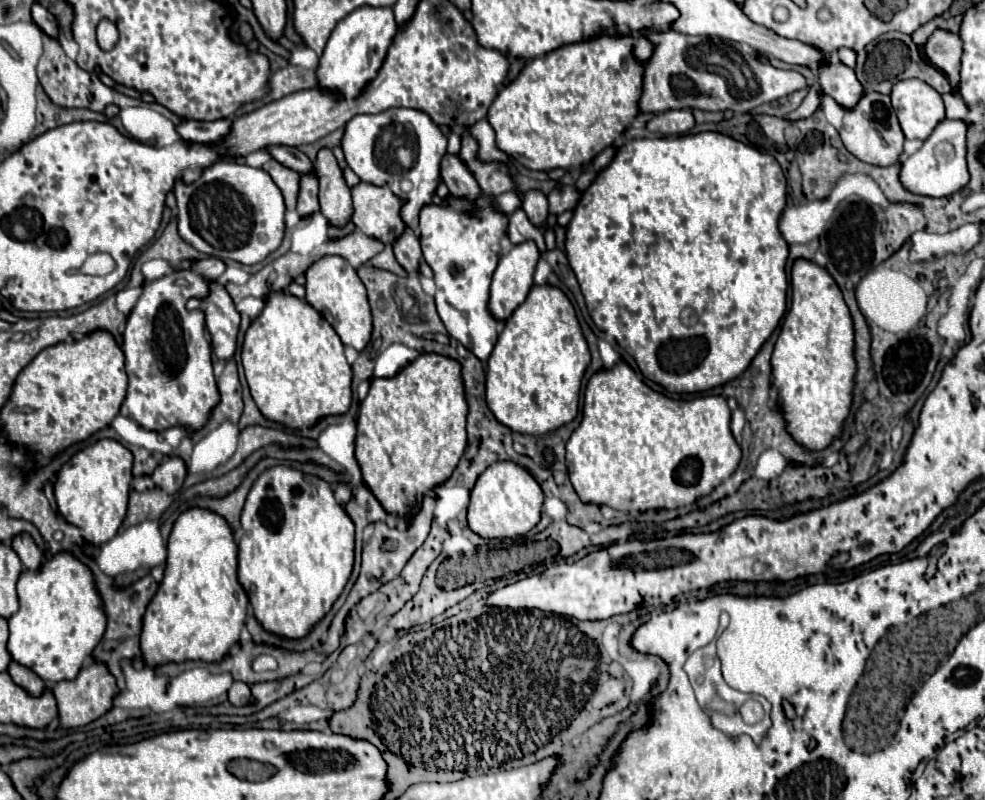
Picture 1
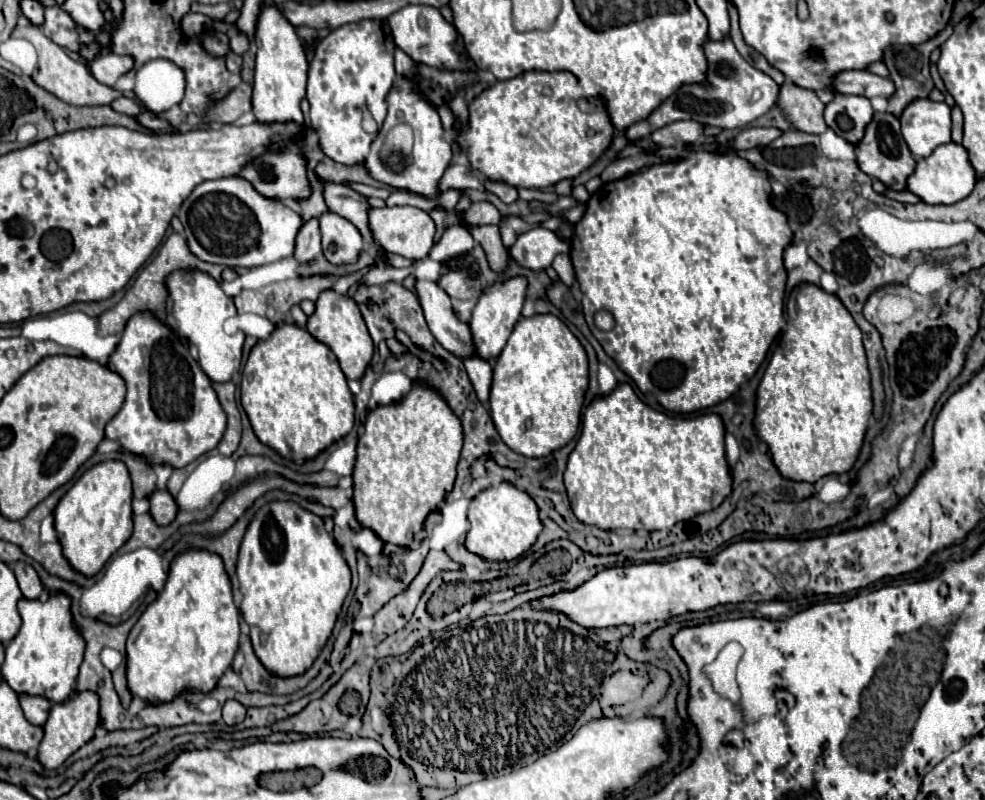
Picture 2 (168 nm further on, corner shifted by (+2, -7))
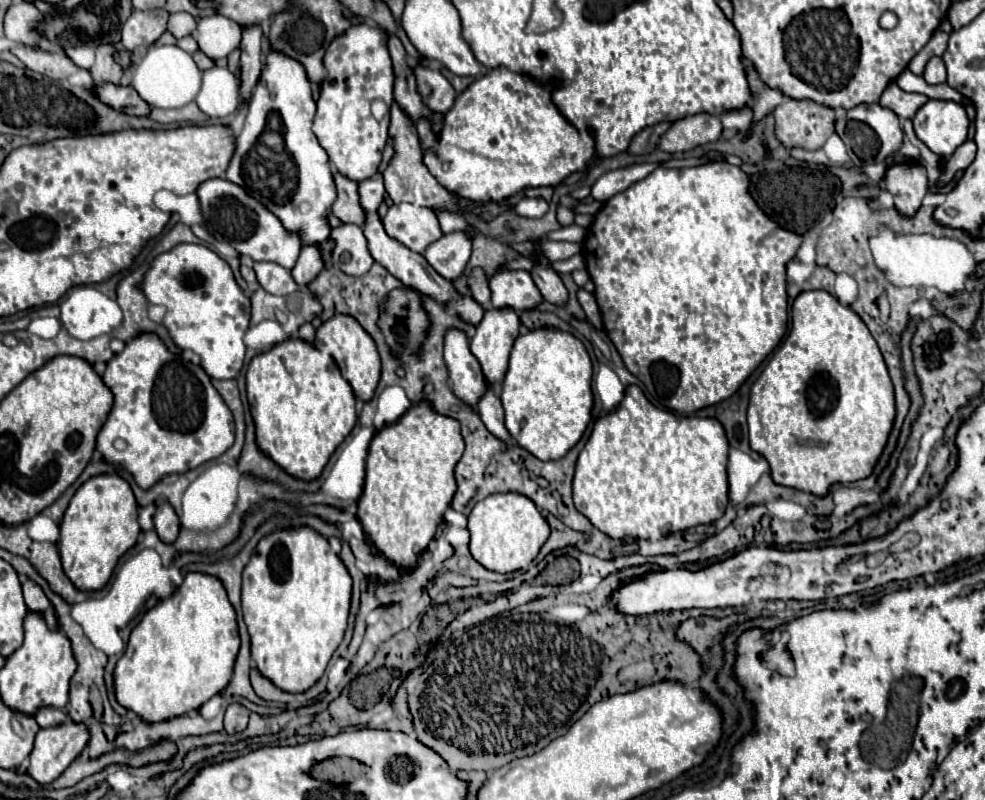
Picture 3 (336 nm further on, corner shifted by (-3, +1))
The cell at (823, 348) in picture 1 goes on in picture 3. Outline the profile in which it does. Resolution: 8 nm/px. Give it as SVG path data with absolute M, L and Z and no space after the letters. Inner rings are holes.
M805 291L791 307L791 331L787 339L775 349L765 369L751 387L747 425L749 425L749 447L767 459L771 477L777 485L813 493L825 497L829 487L835 483L853 483L867 479L891 433L895 421L895 393L887 373L885 359L879 351L877 341L871 337L867 325L851 309L843 307L827 291ZM833 383L839 389L835 409L825 417L813 417L805 399L809 385Z

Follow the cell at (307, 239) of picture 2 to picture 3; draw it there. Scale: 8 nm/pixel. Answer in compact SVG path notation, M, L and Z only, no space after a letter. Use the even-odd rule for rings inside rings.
M305 245L301 249L299 261L293 267L291 275L293 275L293 279L299 287L307 287L321 273L321 269L323 269L323 261L321 261L319 249L313 247L313 245Z

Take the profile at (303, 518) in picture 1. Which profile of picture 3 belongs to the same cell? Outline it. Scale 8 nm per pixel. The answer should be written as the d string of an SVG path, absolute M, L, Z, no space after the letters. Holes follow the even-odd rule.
M309 527L275 531L259 541L251 561L242 573L241 609L251 637L251 659L263 677L287 693L305 693L311 689L343 641L351 603L351 575L339 555L335 555L325 537Z

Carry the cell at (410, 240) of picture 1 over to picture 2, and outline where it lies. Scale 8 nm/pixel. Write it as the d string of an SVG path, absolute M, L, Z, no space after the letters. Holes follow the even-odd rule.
M416 279L416 295L424 309L426 323L436 337L436 341L458 357L472 355L472 335L470 327L462 323L454 311L450 297L430 279Z

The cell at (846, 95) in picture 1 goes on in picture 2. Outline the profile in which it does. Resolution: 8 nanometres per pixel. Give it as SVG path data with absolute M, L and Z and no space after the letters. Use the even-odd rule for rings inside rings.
M836 93L834 99L826 103L824 117L826 125L840 137L844 137L848 143L858 143L864 135L864 127L872 119L872 113L874 109L866 97ZM842 121L846 121L848 127Z

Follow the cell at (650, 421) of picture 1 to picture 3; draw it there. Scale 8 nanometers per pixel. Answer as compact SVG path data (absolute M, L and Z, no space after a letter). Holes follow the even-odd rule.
M631 385L623 403L595 421L591 437L579 453L573 479L575 507L611 539L655 541L689 527L715 523L727 507L727 451L729 443L717 419L677 415L669 409L653 407L641 389Z

